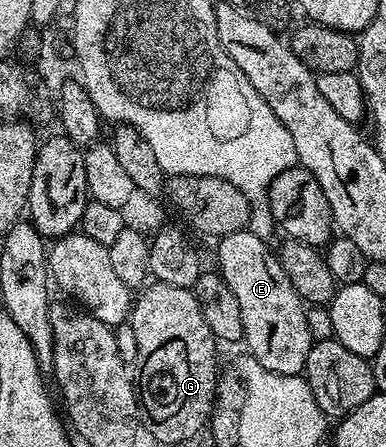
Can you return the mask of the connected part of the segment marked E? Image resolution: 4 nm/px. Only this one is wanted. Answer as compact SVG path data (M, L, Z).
M245 228L228 234L215 243L216 262L218 273L230 284L230 292L238 300L238 308L242 312L242 328L244 336L243 345L247 353L255 357L262 367L269 369L272 373L303 375L304 365L308 359L308 353L312 347L313 340L310 336L310 328L306 324L306 306L300 301L298 292L294 292L294 284L282 272L282 264L279 257L267 246L265 239L251 228Z

